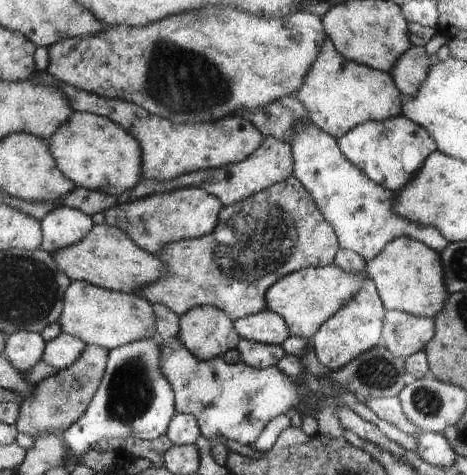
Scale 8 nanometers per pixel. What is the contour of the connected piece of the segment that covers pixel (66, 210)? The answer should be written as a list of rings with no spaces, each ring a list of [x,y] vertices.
[[[68,206],[50,212],[42,224],[45,229],[43,249],[53,255],[64,248],[80,244],[95,227],[90,214]]]

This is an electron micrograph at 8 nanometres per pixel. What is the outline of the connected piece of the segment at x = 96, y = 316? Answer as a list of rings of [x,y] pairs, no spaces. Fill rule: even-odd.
[[[73,281],[65,298],[65,311],[60,324],[65,332],[82,338],[86,344],[98,345],[108,350],[126,344],[148,340],[157,334],[155,304],[138,293],[108,290],[87,282]]]

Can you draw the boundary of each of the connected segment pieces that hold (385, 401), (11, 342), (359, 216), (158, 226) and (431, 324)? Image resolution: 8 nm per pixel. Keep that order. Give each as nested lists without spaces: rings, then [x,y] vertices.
[[[374,397],[366,398],[362,405],[370,408],[378,418],[386,420],[393,426],[396,426],[400,432],[407,432],[411,435],[422,434],[423,431],[416,424],[412,424],[406,418],[405,410],[402,408],[401,401],[398,397]]]
[[[18,331],[7,339],[5,355],[20,370],[30,372],[42,362],[45,356],[47,340],[42,333]]]
[[[298,124],[296,126],[296,134],[292,140],[291,151],[293,154],[293,176],[297,177],[310,196],[314,198],[314,204],[318,206],[318,210],[322,212],[322,216],[326,218],[326,222],[334,228],[337,233],[337,240],[340,247],[353,250],[360,254],[366,262],[370,262],[380,254],[382,250],[394,239],[402,236],[414,238],[414,240],[422,241],[422,244],[429,245],[436,252],[441,253],[449,246],[449,241],[438,232],[437,228],[432,226],[422,226],[418,222],[410,222],[407,218],[402,218],[398,214],[394,214],[394,193],[375,182],[367,173],[363,173],[358,169],[341,151],[340,145],[335,137],[322,132],[314,124]]]
[[[184,188],[164,194],[154,194],[142,200],[128,200],[117,204],[106,213],[105,222],[122,228],[143,249],[155,255],[164,252],[168,244],[188,239],[199,239],[212,234],[221,220],[225,206],[219,196],[204,188]]]
[[[390,310],[385,314],[380,343],[394,356],[406,359],[428,346],[436,332],[436,321],[433,318]]]

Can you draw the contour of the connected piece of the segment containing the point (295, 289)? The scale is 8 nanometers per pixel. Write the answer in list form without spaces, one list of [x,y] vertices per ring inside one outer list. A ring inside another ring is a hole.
[[[335,263],[318,268],[300,269],[277,280],[269,288],[266,292],[266,304],[270,311],[284,317],[285,323],[289,325],[290,335],[308,340],[317,334],[321,324],[354,299],[366,276],[365,271],[358,274],[344,272]]]

